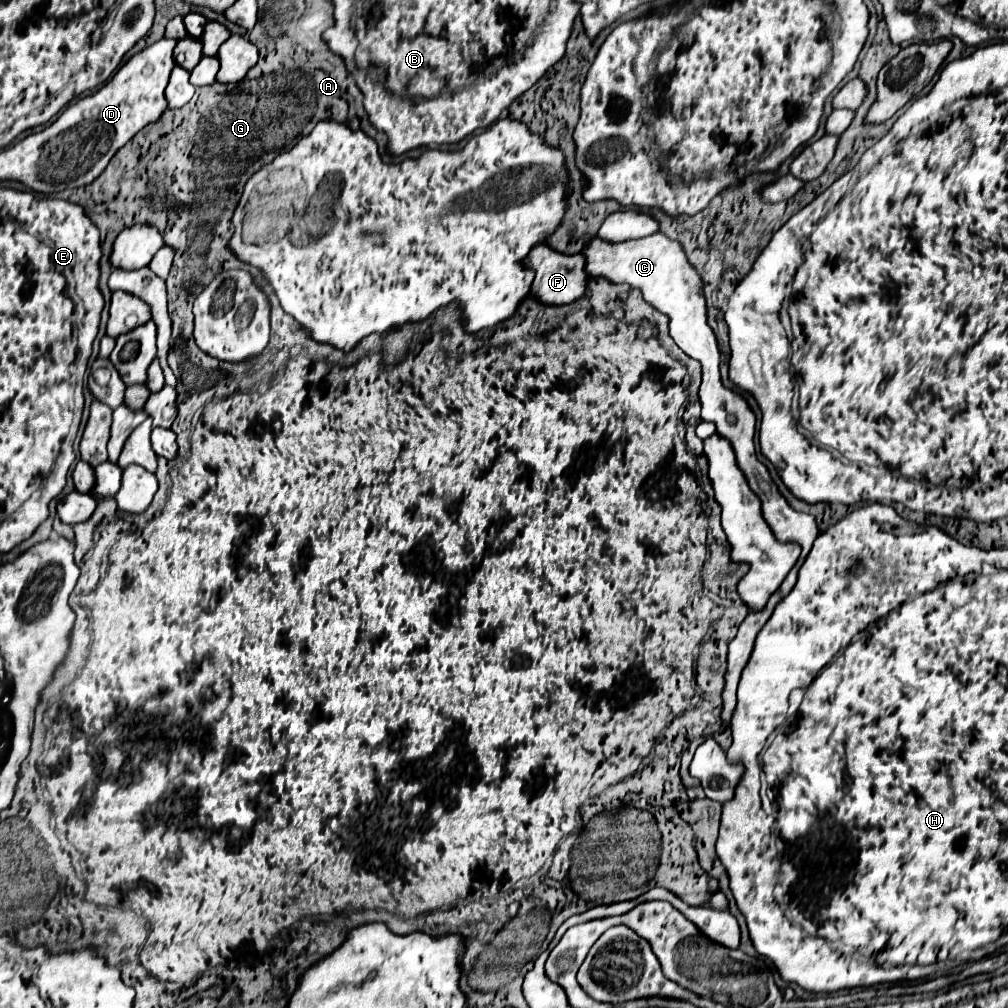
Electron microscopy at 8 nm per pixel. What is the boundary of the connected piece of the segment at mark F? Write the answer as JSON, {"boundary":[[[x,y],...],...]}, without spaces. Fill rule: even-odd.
{"boundary":[[[536,244],[530,250],[530,256],[526,260],[522,260],[524,268],[534,270],[534,282],[530,288],[530,296],[536,298],[540,304],[546,306],[560,306],[560,304],[570,304],[574,300],[578,300],[588,284],[588,274],[584,272],[584,260],[580,254],[574,256],[562,256],[560,252],[554,252],[548,244]]]}

